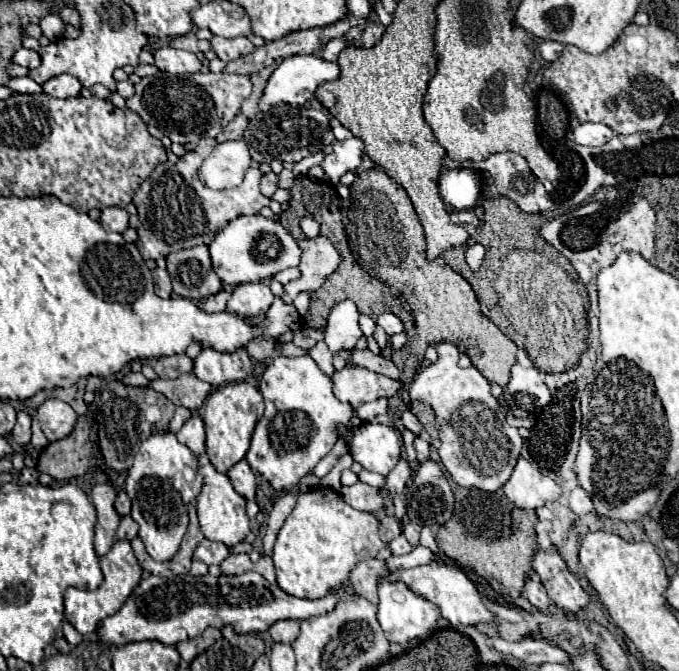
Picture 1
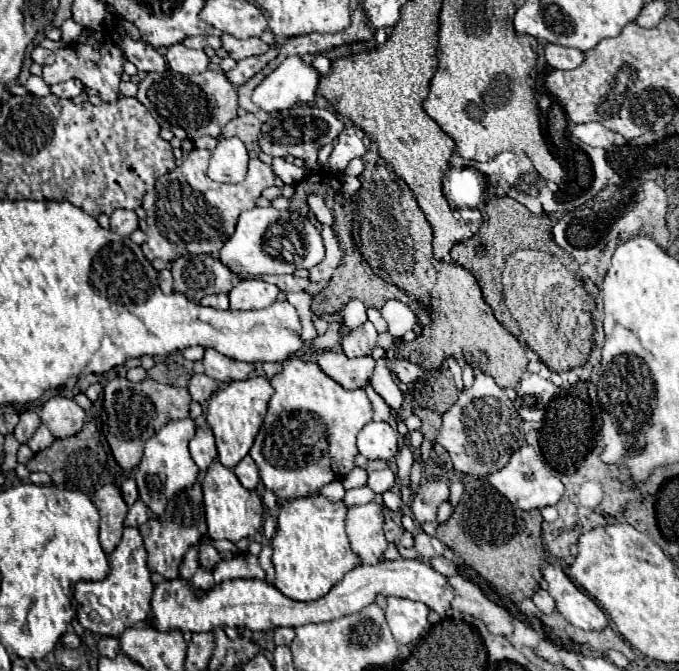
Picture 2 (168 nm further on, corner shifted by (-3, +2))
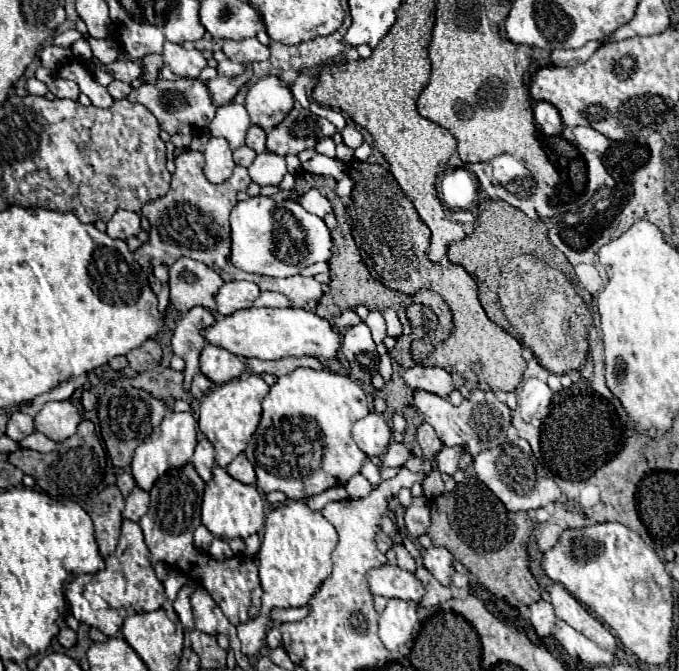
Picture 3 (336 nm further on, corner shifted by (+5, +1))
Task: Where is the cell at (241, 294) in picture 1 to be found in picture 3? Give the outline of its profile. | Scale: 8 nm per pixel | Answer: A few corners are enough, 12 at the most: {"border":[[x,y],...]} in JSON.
{"border":[[224,282],[218,312],[230,316],[250,308],[260,288],[254,282]]}

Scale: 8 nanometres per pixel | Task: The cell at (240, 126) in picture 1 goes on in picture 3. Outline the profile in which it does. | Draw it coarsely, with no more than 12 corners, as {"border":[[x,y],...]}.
{"border":[[252,126],[246,136],[246,146],[258,154],[266,152],[266,132]]}

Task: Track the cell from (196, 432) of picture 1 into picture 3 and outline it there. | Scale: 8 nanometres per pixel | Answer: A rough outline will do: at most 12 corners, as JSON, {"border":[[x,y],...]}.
{"border":[[198,442],[192,464],[204,482],[212,478],[214,446]]}

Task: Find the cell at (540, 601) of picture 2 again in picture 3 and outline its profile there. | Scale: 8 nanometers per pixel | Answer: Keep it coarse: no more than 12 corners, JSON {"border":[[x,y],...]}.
{"border":[[550,602],[530,606],[530,622],[540,638],[548,638],[556,622]]}

